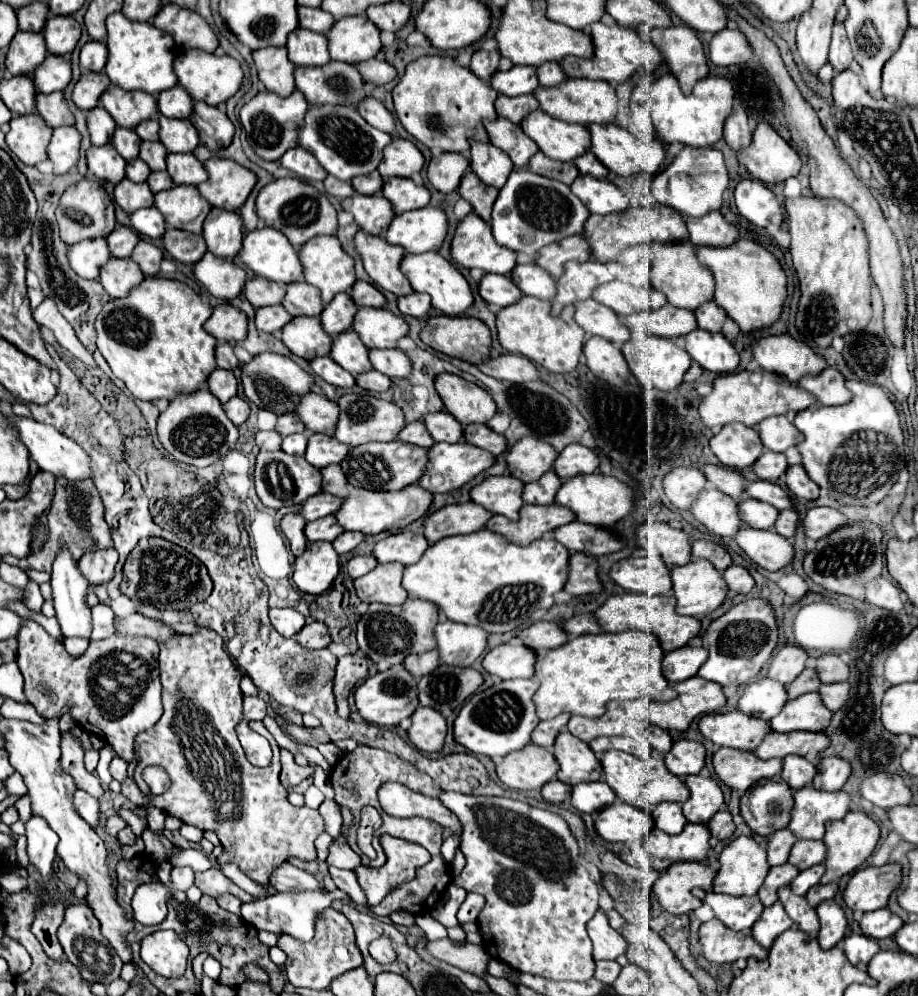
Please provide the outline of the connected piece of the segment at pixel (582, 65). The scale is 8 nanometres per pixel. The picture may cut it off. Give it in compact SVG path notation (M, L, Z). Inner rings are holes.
M595 22L591 24L593 32L593 44L595 44L595 54L593 58L582 59L568 56L561 60L559 64L563 66L565 74L569 78L591 78L591 80L605 80L605 82L625 82L629 80L641 66L649 72L655 72L663 64L663 54L655 48L655 44L647 44L641 40L637 30L633 28L623 28L617 24L603 24Z

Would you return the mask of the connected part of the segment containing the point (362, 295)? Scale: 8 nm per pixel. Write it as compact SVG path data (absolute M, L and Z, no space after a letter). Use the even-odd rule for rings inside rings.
M357 280L355 286L353 286L353 292L351 292L351 298L355 300L355 304L361 308L361 306L379 306L383 308L387 304L385 296L369 282L361 282Z

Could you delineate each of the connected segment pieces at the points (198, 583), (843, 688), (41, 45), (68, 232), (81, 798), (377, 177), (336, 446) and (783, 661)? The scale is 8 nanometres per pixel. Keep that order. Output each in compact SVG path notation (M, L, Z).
M151 536L141 538L139 544L129 552L123 566L123 582L119 590L135 604L151 604L159 610L185 610L197 602L203 602L211 594L213 582L207 574L205 564L189 550Z
M839 682L839 684L821 684L819 694L823 698L823 704L831 710L837 712L839 708L843 708L843 704L847 702L847 692L849 692L849 684L847 682Z
M19 30L9 44L5 66L13 76L33 74L35 68L45 60L47 54L49 52L47 52L43 34L31 34L31 32Z
M83 178L81 182L67 188L67 192L61 196L59 208L57 208L57 224L61 232L61 240L65 244L77 244L81 240L93 240L97 236L109 236L115 228L115 206L109 198L107 190L97 180Z
M77 790L75 792L75 808L79 810L79 814L85 822L89 822L93 828L99 826L99 816L101 816L99 800L95 800L93 796L87 796L87 792L83 792L83 790Z
M375 170L375 172L367 174L367 176L357 176L355 180L351 180L351 184L355 186L355 190L357 190L359 194L377 194L377 192L381 192L381 188L383 188L383 178L381 178L381 174Z
M311 434L309 438L309 446L307 446L307 462L313 464L315 468L325 468L329 464L337 464L341 462L349 452L349 446L331 438L331 436L325 436L325 434Z
M787 644L773 656L767 676L781 682L781 684L791 684L803 672L807 658L809 656L803 648Z

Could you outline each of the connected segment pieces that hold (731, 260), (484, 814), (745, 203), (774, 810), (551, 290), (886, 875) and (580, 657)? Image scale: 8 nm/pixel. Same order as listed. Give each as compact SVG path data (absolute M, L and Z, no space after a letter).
M741 238L725 248L699 248L699 262L715 276L715 304L719 304L727 316L739 324L743 334L765 330L779 320L787 298L787 276L769 250L753 240Z
M441 790L439 800L459 816L463 826L461 850L467 864L455 878L455 884L467 892L485 896L485 908L481 910L477 924L483 936L483 948L489 956L505 962L517 972L539 974L551 980L589 980L595 972L595 962L585 926L599 910L599 884L591 880L587 868L579 862L577 840L567 822L559 814L513 798L467 796Z
M745 178L735 188L735 202L749 222L757 226L769 226L769 224L781 224L783 222L783 208L777 202L775 194L759 180Z
M779 778L761 780L741 798L741 816L759 836L771 836L791 822L793 792Z
M535 262L517 264L511 272L511 280L527 296L535 296L541 300L551 300L551 296L555 296L555 280Z
M885 864L885 866L867 866L853 874L849 880L843 898L851 910L871 912L885 908L889 896L895 888L901 886L901 864Z
M639 630L617 634L583 634L567 644L549 650L537 658L535 680L541 684L535 694L537 716L551 720L561 712L597 718L603 716L607 702L635 700L649 696L651 700L663 700L663 692L669 686L661 672L663 650L659 648L655 634Z

